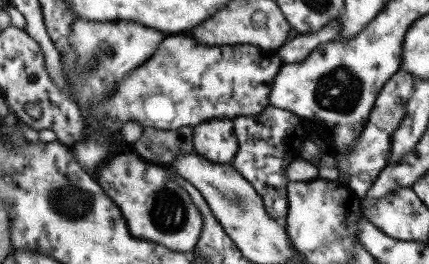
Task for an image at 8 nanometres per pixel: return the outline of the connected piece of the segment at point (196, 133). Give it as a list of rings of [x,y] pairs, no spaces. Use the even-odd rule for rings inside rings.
[[[212,118],[192,127],[193,152],[217,164],[232,161],[238,146],[230,118]]]

